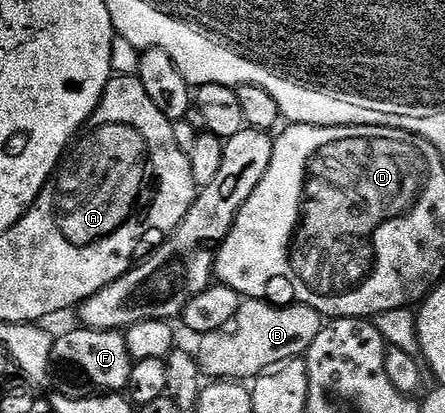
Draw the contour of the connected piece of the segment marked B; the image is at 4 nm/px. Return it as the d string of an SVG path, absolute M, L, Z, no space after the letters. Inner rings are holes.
M246 299L241 302L239 309L228 323L206 333L198 341L196 348L196 360L198 368L202 370L207 378L219 381L237 381L239 383L249 382L251 379L261 377L271 367L281 366L283 363L301 358L309 349L310 344L316 339L321 331L324 318L312 307L289 303L281 309L278 305L269 305L266 299Z

